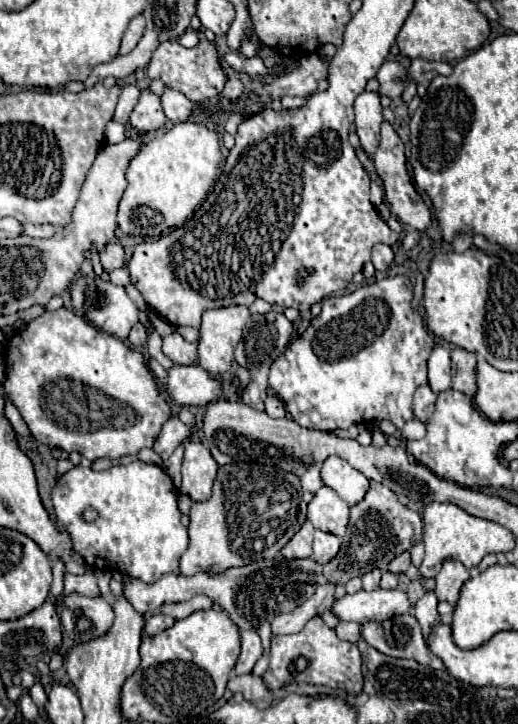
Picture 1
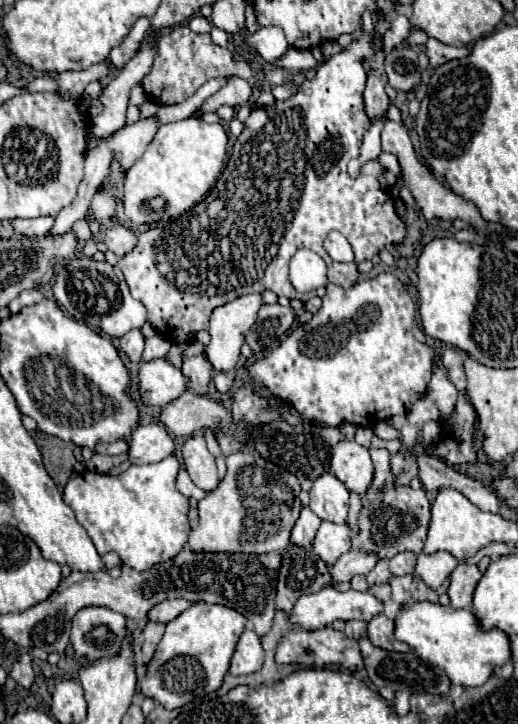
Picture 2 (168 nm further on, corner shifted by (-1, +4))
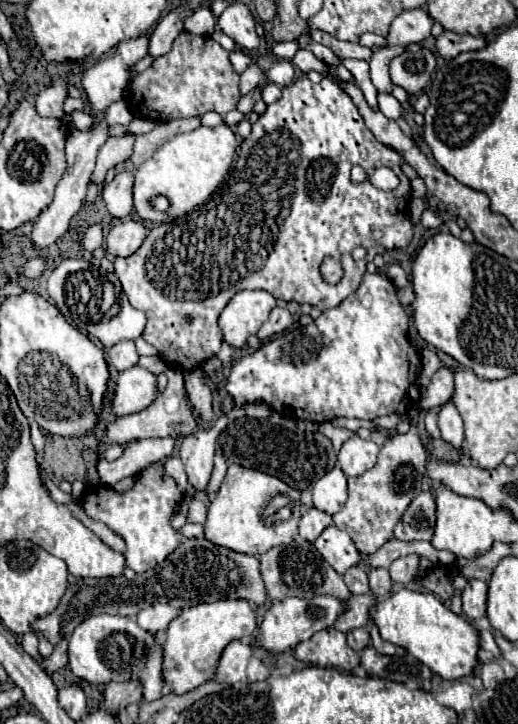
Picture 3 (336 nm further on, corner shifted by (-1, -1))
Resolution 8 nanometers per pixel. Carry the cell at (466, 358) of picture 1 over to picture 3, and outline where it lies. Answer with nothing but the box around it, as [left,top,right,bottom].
[420,367,454,409]

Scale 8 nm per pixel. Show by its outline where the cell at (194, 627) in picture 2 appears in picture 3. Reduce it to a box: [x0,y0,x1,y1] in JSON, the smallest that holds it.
[164,599,258,695]

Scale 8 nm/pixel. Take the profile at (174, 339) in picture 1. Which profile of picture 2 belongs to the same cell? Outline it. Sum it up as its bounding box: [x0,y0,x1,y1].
[182,354,214,394]

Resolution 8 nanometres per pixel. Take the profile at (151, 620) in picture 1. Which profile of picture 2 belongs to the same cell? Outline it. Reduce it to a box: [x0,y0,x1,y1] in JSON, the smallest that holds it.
[134,620,164,666]

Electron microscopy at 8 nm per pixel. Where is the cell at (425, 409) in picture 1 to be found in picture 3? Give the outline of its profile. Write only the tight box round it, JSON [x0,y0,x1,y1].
[334,425,426,557]

